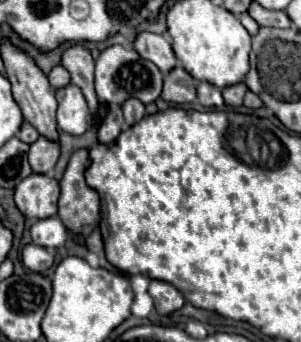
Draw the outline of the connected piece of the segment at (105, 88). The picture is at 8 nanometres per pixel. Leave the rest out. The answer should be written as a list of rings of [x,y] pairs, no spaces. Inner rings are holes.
[[[110,45],[96,59],[94,85],[96,85],[98,99],[102,103],[108,103],[108,105],[122,105],[124,99],[128,99],[128,97],[136,97],[142,103],[150,103],[150,101],[156,101],[160,97],[162,73],[154,63],[136,55],[134,49],[122,47],[122,45]]]

